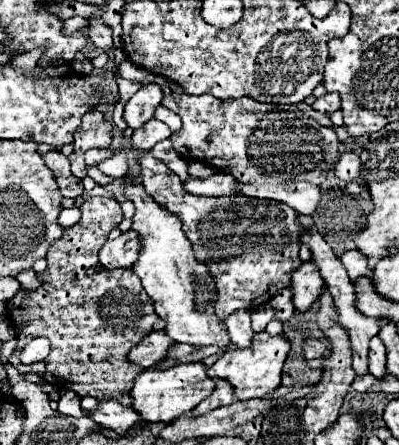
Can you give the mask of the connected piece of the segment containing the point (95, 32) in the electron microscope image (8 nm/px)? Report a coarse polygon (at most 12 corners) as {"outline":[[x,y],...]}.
{"outline":[[90,19],[86,35],[100,49],[112,47],[112,29]]}

